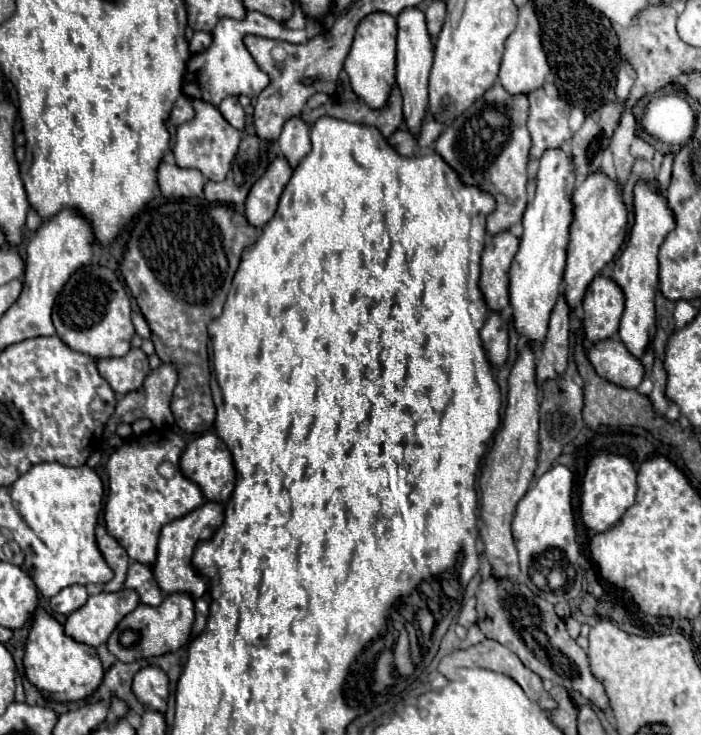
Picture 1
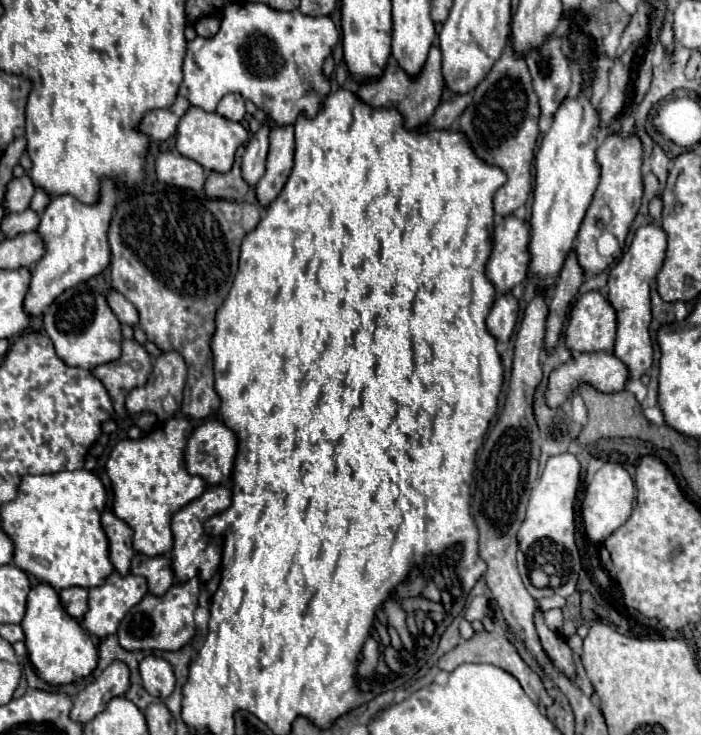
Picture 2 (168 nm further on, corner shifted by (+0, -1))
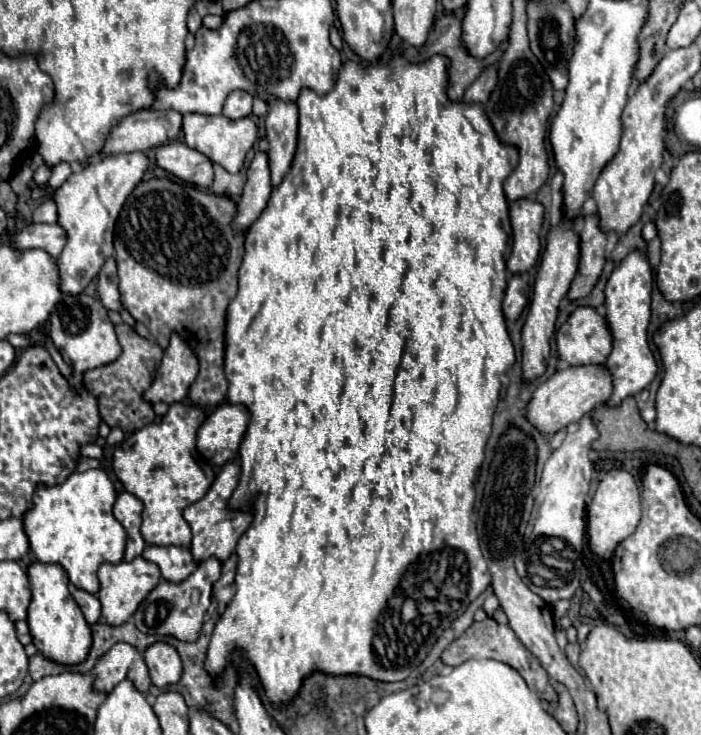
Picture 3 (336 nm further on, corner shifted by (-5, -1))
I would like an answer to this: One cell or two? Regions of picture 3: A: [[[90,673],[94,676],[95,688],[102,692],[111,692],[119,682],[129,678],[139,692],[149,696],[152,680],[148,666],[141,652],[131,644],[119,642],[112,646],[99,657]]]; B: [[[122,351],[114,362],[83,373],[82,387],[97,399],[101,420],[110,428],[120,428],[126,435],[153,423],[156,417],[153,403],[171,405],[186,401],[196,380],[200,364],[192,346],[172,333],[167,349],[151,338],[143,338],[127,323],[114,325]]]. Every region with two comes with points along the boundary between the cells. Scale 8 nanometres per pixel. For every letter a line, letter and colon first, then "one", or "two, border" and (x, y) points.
A: one
B: two, border (164, 349), (160, 362), (156, 367), (155, 375), (143, 393), (143, 396), (152, 403)

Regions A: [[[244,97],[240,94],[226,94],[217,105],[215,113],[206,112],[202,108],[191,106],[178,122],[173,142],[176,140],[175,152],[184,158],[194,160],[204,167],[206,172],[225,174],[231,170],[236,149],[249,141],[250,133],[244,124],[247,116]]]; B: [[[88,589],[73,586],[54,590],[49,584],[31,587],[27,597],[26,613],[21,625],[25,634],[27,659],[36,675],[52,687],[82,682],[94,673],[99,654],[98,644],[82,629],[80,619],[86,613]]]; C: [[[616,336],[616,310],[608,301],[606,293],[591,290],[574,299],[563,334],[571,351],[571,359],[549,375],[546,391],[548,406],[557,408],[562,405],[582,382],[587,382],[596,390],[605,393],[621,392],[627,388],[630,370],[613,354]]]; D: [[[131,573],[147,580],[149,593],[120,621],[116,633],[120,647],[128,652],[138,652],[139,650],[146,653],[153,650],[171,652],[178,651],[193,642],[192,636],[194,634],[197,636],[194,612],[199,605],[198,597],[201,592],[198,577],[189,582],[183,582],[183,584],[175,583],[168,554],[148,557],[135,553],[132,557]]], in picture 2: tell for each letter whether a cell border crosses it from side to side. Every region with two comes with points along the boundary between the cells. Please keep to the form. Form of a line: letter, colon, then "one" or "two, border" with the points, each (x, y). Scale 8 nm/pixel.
A: two, border (215, 113), (217, 112), (233, 121), (243, 123)
B: two, border (58, 591), (57, 596), (63, 609), (69, 615), (79, 620)
C: two, border (571, 353), (574, 351), (598, 350), (610, 351), (612, 353)
D: two, border (174, 582), (162, 595), (158, 596), (148, 593)

